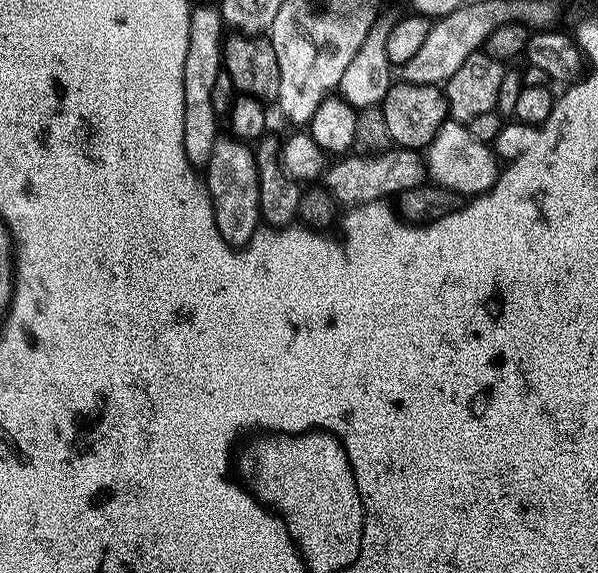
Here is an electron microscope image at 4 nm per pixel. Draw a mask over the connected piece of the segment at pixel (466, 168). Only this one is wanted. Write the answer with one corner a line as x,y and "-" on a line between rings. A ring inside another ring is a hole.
463,123
444,124
436,140
426,148
426,175
435,186
467,197
479,197
487,195
500,182
502,163
489,144
487,147
468,131
471,130

